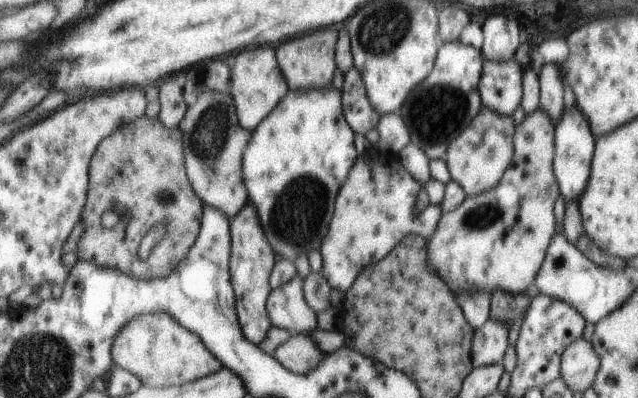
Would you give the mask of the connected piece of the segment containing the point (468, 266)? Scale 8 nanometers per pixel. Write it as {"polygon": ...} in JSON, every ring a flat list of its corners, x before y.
{"polygon":[[538,108,534,112,527,114,522,122,520,122,520,124,518,124,515,128,515,133,513,136,514,154,511,165,506,169,501,181,495,186,495,188,479,195,466,196,466,198,462,201,462,204,458,205,458,208,455,208,453,211,447,213,442,213,439,223,437,224,436,232,430,238,428,238,427,261,431,266,431,269,436,271,441,278,447,282,454,296,459,295,460,293,475,293,476,291,488,291,489,295,491,296,496,289,502,289,507,293,528,293,530,292,530,288,533,288,536,273,540,270,540,267,544,262,544,257,546,256,546,251,552,235,556,233,554,205,560,192,558,181,556,180,553,171,553,158,555,155,554,135,555,124,547,112,544,112,542,109]]}

